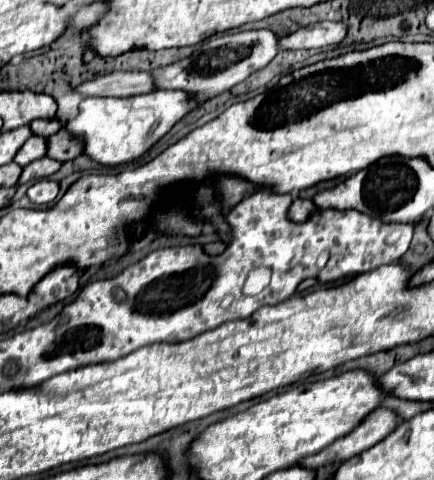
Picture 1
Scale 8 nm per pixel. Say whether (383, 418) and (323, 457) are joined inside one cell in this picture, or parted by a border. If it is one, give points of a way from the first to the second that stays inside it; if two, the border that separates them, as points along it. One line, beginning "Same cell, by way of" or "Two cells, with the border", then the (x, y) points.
Same cell, by way of (366, 444)

